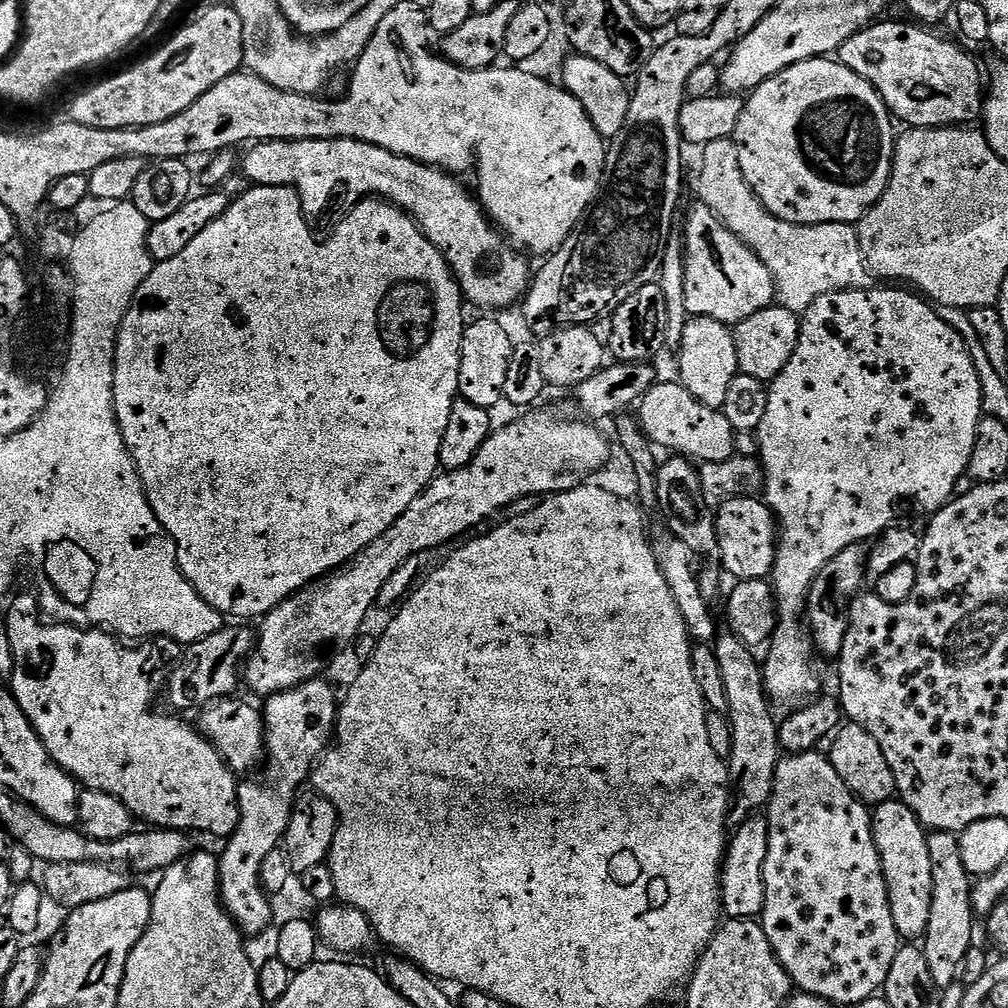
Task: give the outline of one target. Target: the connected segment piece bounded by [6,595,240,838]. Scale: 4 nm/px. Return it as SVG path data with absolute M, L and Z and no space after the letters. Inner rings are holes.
M35 595L20 596L8 608L6 619L8 621L10 647L14 658L14 670L10 679L10 687L12 697L16 699L18 706L22 706L22 714L26 714L30 726L34 726L38 738L42 738L42 746L46 746L48 757L51 758L53 764L69 772L77 785L102 790L106 794L114 794L114 798L118 798L126 806L126 810L132 812L137 821L145 820L148 823L145 825L187 830L192 834L195 834L195 832L209 832L210 835L221 836L221 838L232 836L240 821L240 811L236 805L238 780L232 769L220 757L218 750L204 737L203 732L197 730L193 725L192 729L186 721L179 720L176 716L163 716L160 712L152 712L152 699L156 696L156 684L152 681L152 676L159 674L160 667L163 664L169 663L168 665L171 665L173 663L178 652L176 641L160 638L155 642L137 643L140 644L137 648L127 648L124 645L127 643L121 642L115 635L109 634L107 631L99 628L77 628L75 624L49 622L47 619L42 618L41 612L42 609Z

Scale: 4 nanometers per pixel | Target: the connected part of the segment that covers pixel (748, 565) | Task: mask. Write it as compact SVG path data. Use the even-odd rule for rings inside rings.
M734 496L723 501L720 513L715 513L717 544L723 571L733 581L768 580L776 561L778 521L771 508L756 496Z

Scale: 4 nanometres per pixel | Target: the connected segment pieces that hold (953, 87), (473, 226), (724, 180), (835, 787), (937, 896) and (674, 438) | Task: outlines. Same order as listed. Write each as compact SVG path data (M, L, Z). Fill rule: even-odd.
M887 20L873 22L846 38L838 53L840 63L854 70L854 74L866 78L866 82L870 82L870 86L874 86L884 99L893 117L897 121L905 120L908 128L950 128L967 125L975 116L977 119L984 110L986 76L980 73L980 64L967 52L969 49L959 48L954 41L935 36L932 30L919 23L899 24L896 20Z
M261 140L248 150L242 156L242 172L244 168L251 183L262 188L293 188L300 196L300 207L309 221L315 222L319 216L326 215L332 203L347 209L369 198L387 200L407 212L424 231L424 237L446 258L465 301L476 304L480 310L507 309L523 301L530 283L530 268L528 272L525 257L494 227L480 207L479 199L469 189L468 193L455 175L361 140Z
M731 139L719 140L703 145L704 157L700 160L700 196L699 203L710 206L710 210L738 239L753 252L770 270L776 283L775 303L779 307L802 314L818 298L831 292L847 292L849 288L871 288L874 273L864 260L860 233L850 224L791 224L766 210L766 206L754 194L746 182L738 162L738 150Z
M814 751L800 754L781 755L776 764L776 773L772 783L772 797L766 805L768 829L770 830L770 846L766 846L766 866L764 867L764 885L766 886L766 902L762 923L764 933L778 958L778 962L786 970L793 985L801 992L809 992L815 996L826 998L837 1006L852 1004L858 1006L863 1000L871 1000L883 989L886 978L890 974L890 966L894 966L894 958L902 946L902 938L894 926L894 914L890 914L890 898L888 887L884 881L884 871L880 855L872 833L872 812L869 805L859 800L854 793L838 778L838 770L834 770L829 757Z
M950 832L927 833L930 850L930 874L934 874L934 890L930 902L930 922L922 937L926 966L930 966L930 978L934 978L937 989L943 990L955 983L960 967L972 948L972 886L973 877L962 866L962 850L959 835Z
M657 382L640 397L638 419L642 430L657 449L673 448L672 452L692 462L717 464L726 462L736 452L736 431L726 422L723 411L702 406L679 382Z

